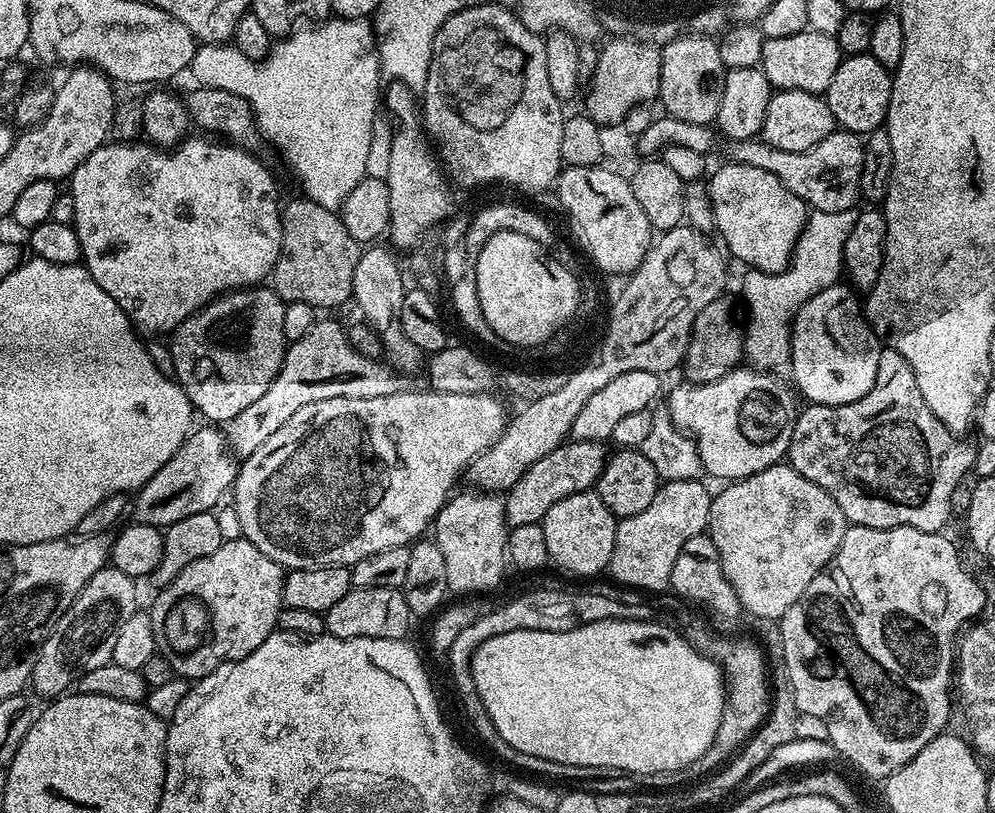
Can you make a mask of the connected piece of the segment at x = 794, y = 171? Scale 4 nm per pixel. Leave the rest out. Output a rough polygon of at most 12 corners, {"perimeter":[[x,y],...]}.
{"perimeter":[[833,130],[805,152],[728,140],[817,212],[861,199],[863,139]]}

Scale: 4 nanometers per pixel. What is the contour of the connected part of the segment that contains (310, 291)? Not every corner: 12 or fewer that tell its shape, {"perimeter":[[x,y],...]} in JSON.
{"perimeter":[[307,198],[280,214],[271,287],[317,310],[349,303],[362,245]]}

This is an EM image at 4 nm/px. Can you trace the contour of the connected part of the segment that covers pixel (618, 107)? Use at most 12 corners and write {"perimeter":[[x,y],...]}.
{"perimeter":[[612,38],[586,112],[620,126],[659,97],[661,49]]}

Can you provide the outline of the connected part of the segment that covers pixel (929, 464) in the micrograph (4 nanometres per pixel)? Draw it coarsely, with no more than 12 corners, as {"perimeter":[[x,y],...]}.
{"perimeter":[[910,362],[809,403],[787,463],[849,525],[945,531],[976,448]]}

